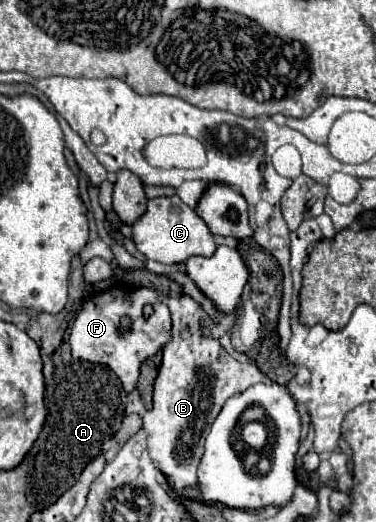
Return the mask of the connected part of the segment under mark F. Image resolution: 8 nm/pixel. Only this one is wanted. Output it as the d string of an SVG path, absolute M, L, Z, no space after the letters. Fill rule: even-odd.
M113 285L107 291L93 293L77 313L71 333L69 333L69 345L71 355L75 359L91 361L107 365L117 373L117 377L123 383L123 389L131 393L139 379L141 363L147 357L157 355L167 343L171 341L171 313L165 303L159 301L159 295L155 289L137 287L129 289L121 285ZM151 304L155 313L151 317L143 317L143 305ZM127 315L133 321L133 329L129 333L119 333L119 321Z

